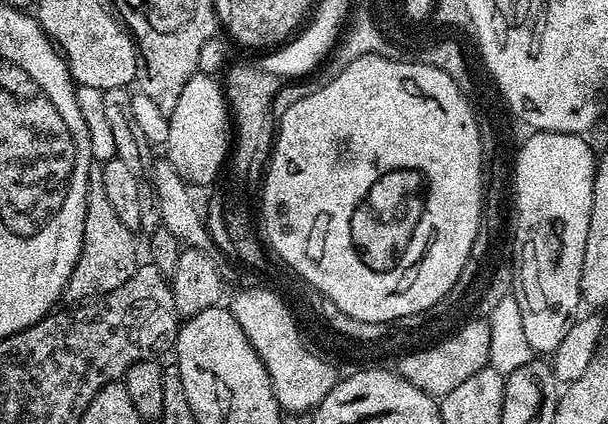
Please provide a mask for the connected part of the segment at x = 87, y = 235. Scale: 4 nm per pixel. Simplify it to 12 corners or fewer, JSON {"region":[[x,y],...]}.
{"region":[[89,170],[69,303],[109,294],[138,265],[134,231]]}

